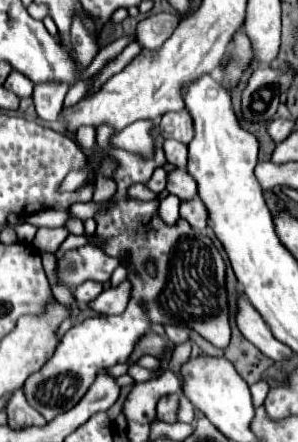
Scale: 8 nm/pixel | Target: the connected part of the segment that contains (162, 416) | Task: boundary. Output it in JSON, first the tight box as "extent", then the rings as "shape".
{"extent":[158,395,180,423],"shape":[[[180,395],[164,397],[158,403],[158,419],[164,423],[178,423],[178,407],[180,407]]]}

